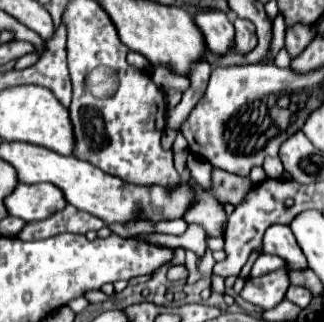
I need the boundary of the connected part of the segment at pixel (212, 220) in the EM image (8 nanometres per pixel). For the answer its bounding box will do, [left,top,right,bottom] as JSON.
[183,183,227,235]

